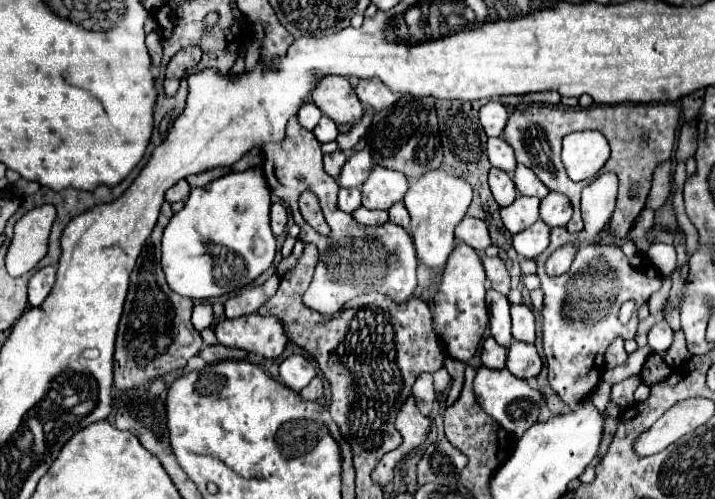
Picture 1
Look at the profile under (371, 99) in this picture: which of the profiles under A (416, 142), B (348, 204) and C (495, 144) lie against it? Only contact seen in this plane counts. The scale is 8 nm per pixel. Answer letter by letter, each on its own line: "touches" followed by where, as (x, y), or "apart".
A: touches (388, 106)
B: apart
C: apart

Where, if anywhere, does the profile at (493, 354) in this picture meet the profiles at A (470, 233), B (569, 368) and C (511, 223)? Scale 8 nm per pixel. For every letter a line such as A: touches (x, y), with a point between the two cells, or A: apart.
A: apart
B: apart
C: apart

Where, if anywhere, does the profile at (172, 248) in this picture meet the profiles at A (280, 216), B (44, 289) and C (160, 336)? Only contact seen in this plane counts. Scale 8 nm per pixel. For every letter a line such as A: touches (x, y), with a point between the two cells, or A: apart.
A: touches (270, 220)
B: apart
C: touches (163, 270)

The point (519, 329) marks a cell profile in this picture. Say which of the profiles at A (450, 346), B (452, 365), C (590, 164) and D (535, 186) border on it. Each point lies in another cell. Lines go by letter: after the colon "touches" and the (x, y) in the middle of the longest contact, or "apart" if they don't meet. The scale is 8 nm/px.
A: apart
B: apart
C: apart
D: apart

